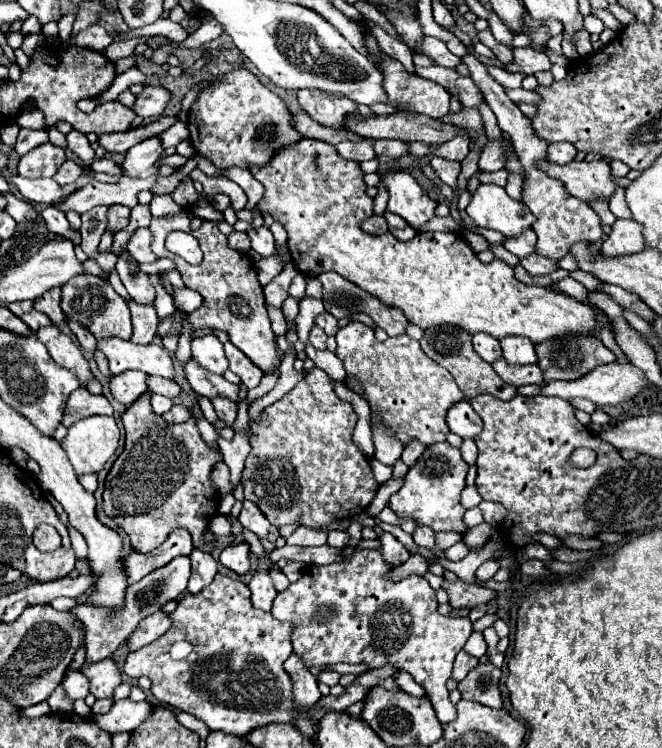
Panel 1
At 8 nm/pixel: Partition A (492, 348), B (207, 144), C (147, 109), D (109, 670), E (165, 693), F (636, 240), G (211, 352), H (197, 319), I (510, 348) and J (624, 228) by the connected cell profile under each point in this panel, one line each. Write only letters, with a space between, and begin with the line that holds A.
A
B
C
D
E
F J
G
H
I

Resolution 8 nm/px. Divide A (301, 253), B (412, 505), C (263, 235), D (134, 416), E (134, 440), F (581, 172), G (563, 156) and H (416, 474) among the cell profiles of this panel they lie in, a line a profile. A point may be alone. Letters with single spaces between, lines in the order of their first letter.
A
B H
C
D E
F
G

